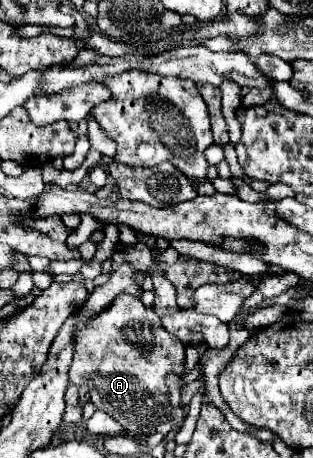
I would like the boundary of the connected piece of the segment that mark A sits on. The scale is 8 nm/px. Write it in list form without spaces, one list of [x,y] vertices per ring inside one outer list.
[[[118,295],[104,313],[94,317],[84,317],[76,333],[76,351],[68,375],[70,375],[70,383],[78,387],[88,385],[90,403],[96,405],[100,411],[108,413],[112,419],[116,419],[126,431],[138,435],[152,435],[152,433],[168,435],[172,429],[176,429],[176,425],[180,427],[182,423],[180,419],[186,417],[186,409],[188,409],[188,405],[184,403],[172,407],[168,401],[168,387],[166,387],[166,375],[174,373],[180,377],[180,381],[186,375],[185,348],[178,338],[170,337],[166,333],[160,321],[148,317],[150,311],[152,309],[146,307],[138,297]]]

